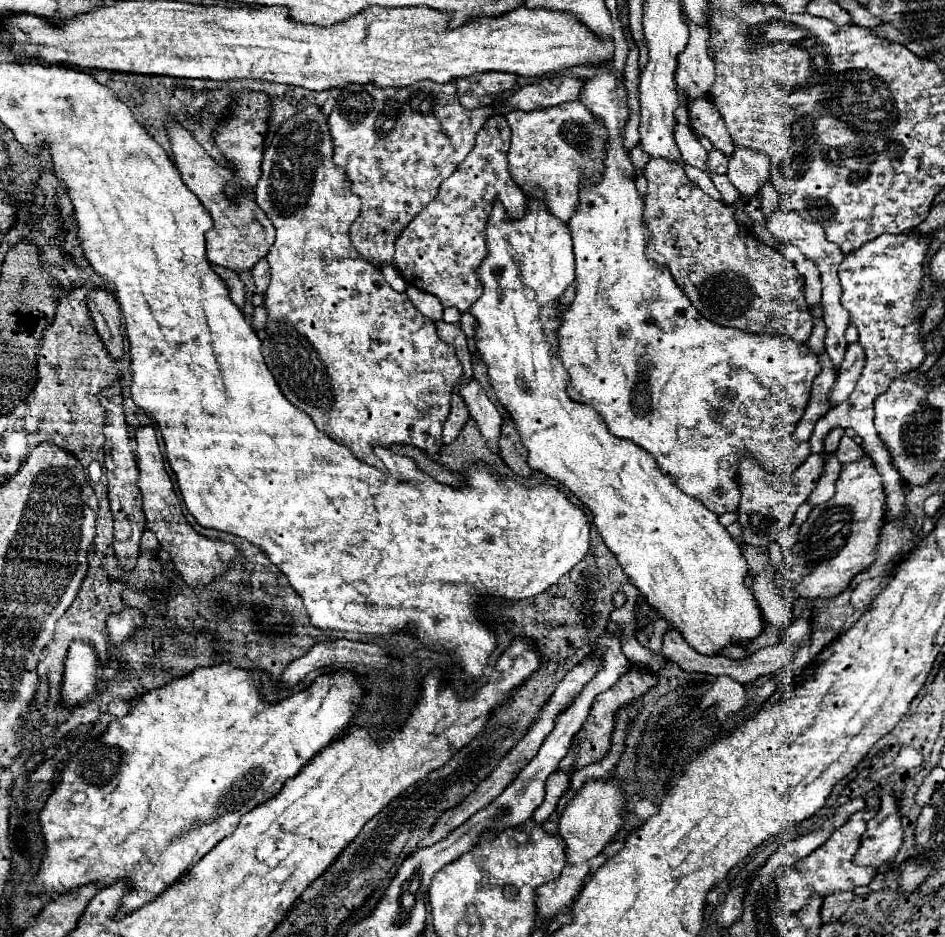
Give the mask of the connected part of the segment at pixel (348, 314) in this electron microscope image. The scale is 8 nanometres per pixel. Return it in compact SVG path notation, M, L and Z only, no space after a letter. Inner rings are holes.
M316 105L304 107L304 111L294 113L268 139L268 145L266 145L266 151L264 151L264 163L262 163L262 177L258 181L256 195L254 195L256 205L266 213L266 217L272 221L272 225L276 229L276 241L270 247L270 253L266 255L266 261L270 265L270 285L264 293L264 309L268 311L268 319L266 319L266 327L264 327L266 337L262 341L262 355L264 355L264 361L268 365L270 373L274 375L280 391L284 393L284 397L294 407L300 407L304 413L308 413L310 419L314 421L314 425L320 431L326 433L337 443L349 447L361 461L383 470L384 465L375 456L374 447L390 449L396 443L412 445L412 447L422 449L430 457L434 457L440 451L440 447L442 447L442 427L444 427L446 417L450 413L452 387L462 377L462 365L456 357L454 347L446 345L438 337L434 321L420 315L420 311L412 305L412 301L408 299L406 293L396 293L386 283L382 271L376 269L372 263L366 263L362 259L362 255L358 255L358 251L354 251L354 247L350 243L350 237L348 237L348 229L360 213L360 199L350 191L350 181L346 179L346 171L332 163L332 153L334 153L332 147L334 145L332 145L330 131L328 131L328 117Z

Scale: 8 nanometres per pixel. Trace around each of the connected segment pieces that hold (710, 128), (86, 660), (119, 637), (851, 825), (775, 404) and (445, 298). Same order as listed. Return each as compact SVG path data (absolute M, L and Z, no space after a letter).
M694 99L694 103L688 103L688 125L694 133L706 137L718 151L726 155L734 153L730 133L726 131L722 117L710 99Z
M82 641L70 645L64 667L64 683L62 683L62 699L68 709L96 695L98 685L104 681L104 677L98 675L102 671L104 665L98 659L94 647Z
M126 607L122 613L114 613L110 615L110 619L106 619L106 627L108 627L108 643L112 647L124 645L126 641L132 639L132 633L144 623L144 615L138 609L130 609Z
M864 807L862 811L854 813L840 829L836 829L830 839L826 839L818 849L814 849L808 857L796 861L790 867L780 867L774 873L774 881L776 881L776 891L778 891L778 899L780 899L780 915L792 915L798 913L802 907L808 905L812 895L818 897L826 897L830 893L838 893L838 891L854 891L860 885L870 885L870 881L874 879L874 875L878 873L878 869L874 867L860 867L854 863L854 855L860 847L860 839L862 833L866 831L866 821L872 819L876 813L880 811L880 807Z
M598 65L594 67L596 75L592 79L588 79L584 83L580 101L602 119L604 127L608 129L608 143L606 143L606 161L604 161L604 173L602 173L602 181L596 185L584 185L580 189L580 203L578 203L578 211L574 213L574 217L570 219L568 227L572 231L572 241L574 241L574 255L576 255L576 297L572 301L572 305L562 313L562 325L558 329L558 357L564 363L564 369L570 375L570 385L568 385L568 397L576 403L586 403L592 405L602 419L606 421L608 429L612 435L620 437L620 439L628 439L632 443L636 443L638 447L642 447L644 451L648 451L658 467L668 473L670 477L674 477L674 481L678 483L678 487L686 493L696 497L698 501L702 501L706 505L706 509L710 509L716 515L722 513L734 513L738 509L740 503L740 487L738 487L738 465L742 457L754 457L758 463L762 463L762 469L766 469L768 473L776 473L776 475L784 475L788 479L794 477L796 469L806 461L806 455L810 455L810 445L808 441L798 443L794 439L794 429L798 425L798 421L804 415L804 409L808 405L810 399L810 389L812 389L812 381L814 377L822 371L822 365L818 363L818 357L814 355L814 351L806 345L806 343L796 343L794 339L786 339L786 335L750 335L742 329L736 327L720 327L708 319L704 319L696 307L688 301L688 297L682 293L682 289L678 289L678 285L674 283L672 275L668 269L658 269L652 261L646 259L644 251L646 251L646 243L650 237L650 231L646 229L644 221L642 221L642 213L644 213L644 201L636 191L636 183L634 183L634 165L630 161L630 153L624 149L622 145L622 135L624 135L624 125L628 121L628 107L626 107L626 87L624 81L616 81L614 73L610 71L610 65Z
M502 115L490 117L482 131L478 133L476 145L466 155L462 163L458 163L454 175L442 183L438 189L438 195L434 197L434 203L426 205L404 229L402 235L398 235L396 243L396 253L394 253L394 267L398 273L406 279L408 285L414 285L426 293L432 293L440 299L442 307L458 307L460 311L466 311L472 303L478 301L482 295L482 283L478 283L478 263L486 257L486 223L492 213L494 201L504 203L506 213L510 219L520 219L522 211L526 211L526 197L522 189L510 179L510 169L508 169L508 149L510 149L510 127Z

